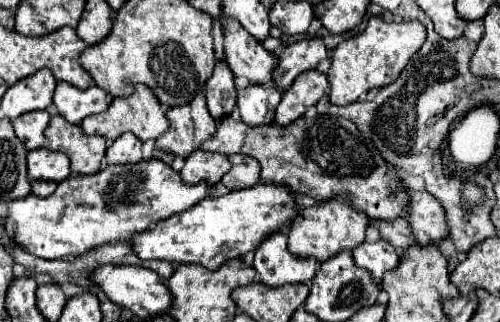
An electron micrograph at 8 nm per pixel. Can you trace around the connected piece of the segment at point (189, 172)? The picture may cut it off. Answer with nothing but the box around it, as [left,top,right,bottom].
[180,149,232,185]

